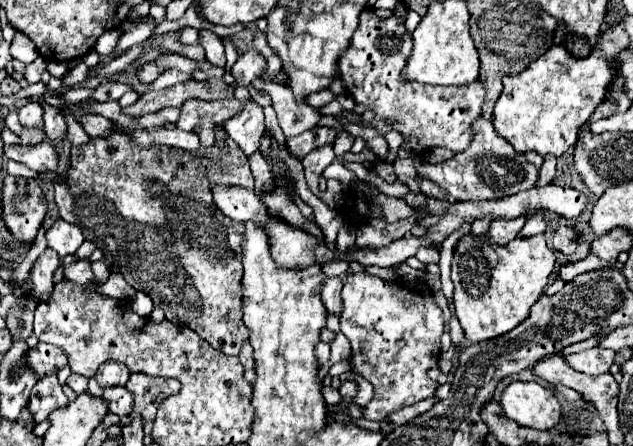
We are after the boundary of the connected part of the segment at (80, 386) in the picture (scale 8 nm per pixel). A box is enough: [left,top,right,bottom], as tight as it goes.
[66,374,88,394]

